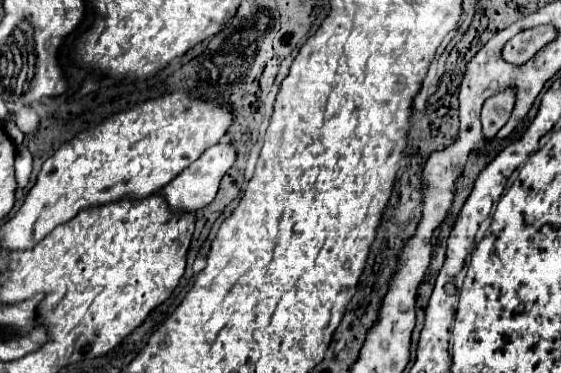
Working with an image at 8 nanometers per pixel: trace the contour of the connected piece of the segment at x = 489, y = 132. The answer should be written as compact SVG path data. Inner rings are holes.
M512 88L488 98L482 106L482 132L486 138L494 138L496 132L506 124L514 104Z

